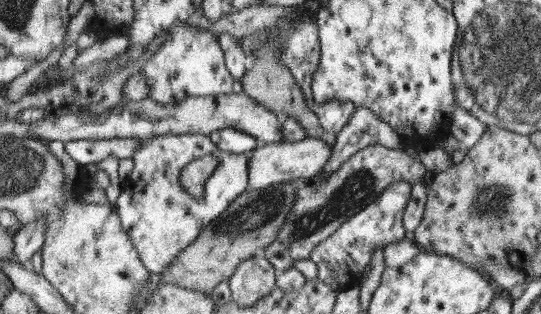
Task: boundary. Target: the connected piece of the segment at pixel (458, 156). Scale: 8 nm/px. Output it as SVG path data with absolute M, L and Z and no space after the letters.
M460 107L460 111L456 111L456 123L452 123L452 135L459 142L459 150L452 153L452 162L460 163L466 153L485 132L485 125L475 114L466 111Z

